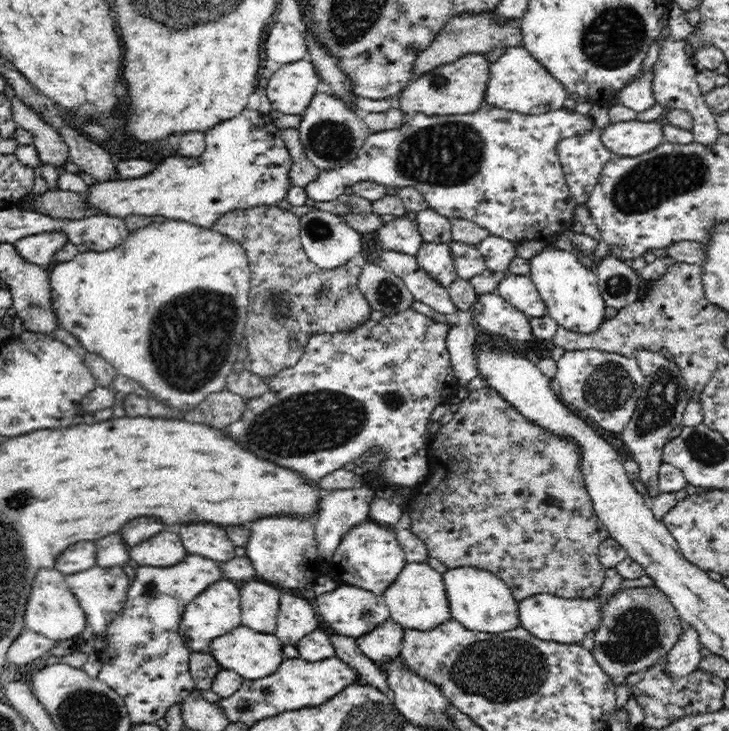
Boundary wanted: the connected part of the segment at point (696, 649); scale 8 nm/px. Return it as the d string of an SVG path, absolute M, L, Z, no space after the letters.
M685 625L679 642L671 648L666 660L662 662L664 669L672 675L672 678L689 675L693 670L698 669L698 664L702 660L701 647L696 630Z

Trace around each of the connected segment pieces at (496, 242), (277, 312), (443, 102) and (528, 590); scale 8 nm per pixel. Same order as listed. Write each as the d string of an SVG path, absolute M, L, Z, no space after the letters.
M492 234L488 238L484 238L476 247L484 257L487 268L492 272L507 272L512 259L518 256L514 242Z
M264 204L255 208L234 210L220 216L212 226L214 232L240 243L246 256L251 274L250 304L244 329L244 342L248 355L242 362L246 371L271 377L290 368L304 354L310 337L314 335L352 332L370 320L372 307L357 286L360 266L346 261L344 266L324 270L316 266L305 253L299 237L299 217L288 210Z
M466 53L458 61L412 78L401 92L399 109L407 117L418 112L427 113L428 116L452 116L480 110L480 107L485 105L485 85L488 84L489 78L490 65L485 57L486 53Z
M486 386L471 390L460 402L458 411L434 427L426 452L432 474L412 491L405 508L411 516L411 531L426 544L429 556L440 560L448 569L474 567L491 572L508 585L517 601L542 593L561 597L592 597L600 593L597 590L602 588L607 568L600 563L598 554L600 544L608 538L609 532L595 513L591 496L587 492L581 465L583 450L579 442L561 434L557 436L551 430L536 425L516 410L510 401L504 400L494 388Z

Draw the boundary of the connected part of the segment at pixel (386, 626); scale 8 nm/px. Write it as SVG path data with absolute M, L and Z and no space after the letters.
M391 618L385 620L362 636L355 638L360 650L375 663L381 665L400 656L405 629Z

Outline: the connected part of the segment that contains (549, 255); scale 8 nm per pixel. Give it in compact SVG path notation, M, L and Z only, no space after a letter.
M548 244L530 260L530 277L546 303L546 312L565 330L590 335L605 321L606 303L601 295L598 275L584 257Z

